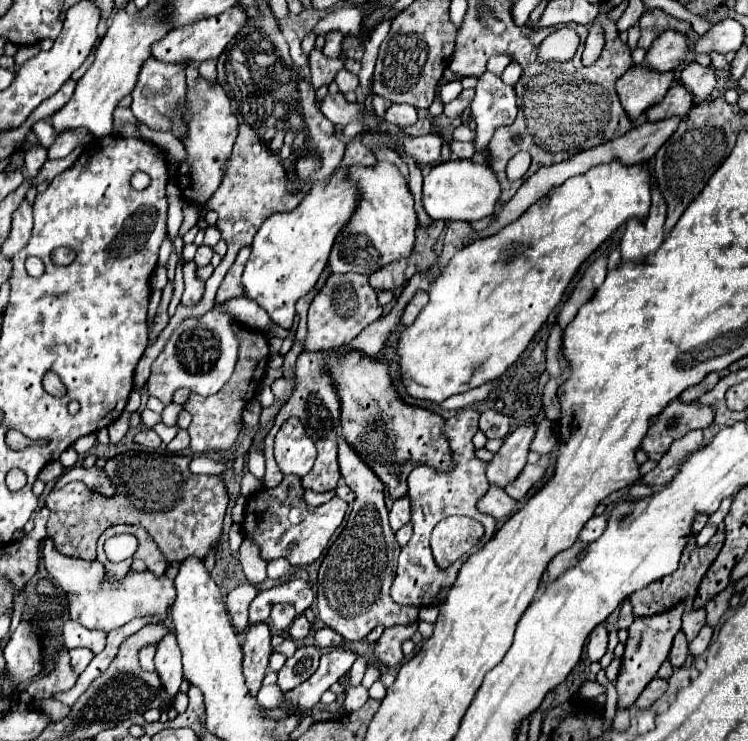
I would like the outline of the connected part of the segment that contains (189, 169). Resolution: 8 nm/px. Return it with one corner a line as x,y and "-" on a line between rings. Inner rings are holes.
199,77
197,87
187,91
187,107
183,111
189,129
183,139
187,149
187,159
179,169
179,187
185,199
203,205
219,187
223,179
223,163
231,155
231,147
237,137
237,117
231,111
229,97
221,89
221,85
209,85

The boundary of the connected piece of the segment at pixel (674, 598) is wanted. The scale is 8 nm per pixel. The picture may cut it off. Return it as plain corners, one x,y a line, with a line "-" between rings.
717,531
705,547
699,547
697,541
695,541
695,535
693,535
691,541
687,541
687,545
683,549
683,555
681,555
681,561
679,561
679,569
671,577
663,577
663,581
661,579
659,581
653,581
651,585
647,585
647,589
639,589
639,591
635,591
629,597
631,599
631,605
633,605
633,615
635,617
659,615
661,611
667,611
667,609
675,607
681,601
693,599
697,595
697,587
699,587
703,575
707,573
707,569
711,567
711,563
717,557
717,553
721,551
723,541
725,541
725,533
723,531

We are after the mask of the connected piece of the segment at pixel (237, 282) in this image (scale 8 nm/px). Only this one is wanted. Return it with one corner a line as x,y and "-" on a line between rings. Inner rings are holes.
231,269
231,271
227,271
227,275
225,275
225,279
223,279
223,283
221,283
219,291
217,291
215,303
223,303
223,301
233,299
233,297
239,297
239,295
243,295
241,275
239,275
239,271
233,271

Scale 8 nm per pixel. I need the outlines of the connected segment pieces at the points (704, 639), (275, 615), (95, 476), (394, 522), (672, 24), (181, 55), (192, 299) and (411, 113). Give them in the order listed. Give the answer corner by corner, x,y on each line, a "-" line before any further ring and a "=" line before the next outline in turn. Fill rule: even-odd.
705,625
705,627
701,629
701,633
689,643
689,653
691,653
693,657
703,655
705,649
707,649
707,645
709,645
709,641
711,641
711,635
713,635
713,629
711,629
709,625
=
275,605
271,611
271,623
279,631
287,629
295,617
297,617
297,613
295,613
293,605
=
71,467
71,469
67,469
67,471
57,479
57,483
53,485
53,489
61,489
63,485
67,485
67,483
71,483
71,481
81,481
81,483
85,483
89,489
107,495
108,497
116,493
115,485
109,483
107,475
105,475
101,469
95,469
95,467
91,467
91,469
83,469
83,467
=
399,497
395,499
391,511
389,511
389,521
391,521
391,527
393,531
397,531
401,525
409,523
409,517
411,517
411,511
409,511
409,497
=
647,9
639,19
639,27
641,27
639,47
643,47
643,49
649,49
653,45
655,37
659,37
659,33
663,33
667,29
675,29
675,31
683,31
683,33
691,31
689,21
675,19
669,13
665,13
663,9
=
235,5
227,11
223,11
221,15
215,17
207,17
203,21
195,21
191,25
183,25
183,29
171,29
163,39
159,39
153,45
153,57
165,63
185,63
185,61
193,61
193,63
203,63
207,59
217,59
219,53
223,53
223,49
227,47
227,43
235,37
235,33
239,33
239,29
243,29
243,25
247,25
249,17
247,11
241,5
=
193,261
183,265
183,273
185,273
185,293
181,297
181,303
191,307
191,305
197,305
203,299
205,283
195,277
195,265
193,265
=
407,103
391,105
385,109
385,121
393,123
397,127
407,127
417,121
417,111
413,105
407,105

